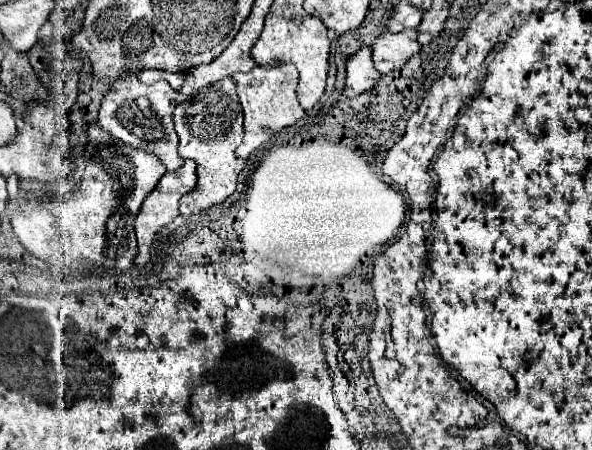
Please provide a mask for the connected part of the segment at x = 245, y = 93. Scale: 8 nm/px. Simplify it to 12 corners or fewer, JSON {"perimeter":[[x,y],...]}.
{"perimeter":[[290,63],[232,75],[246,159],[302,119]]}

